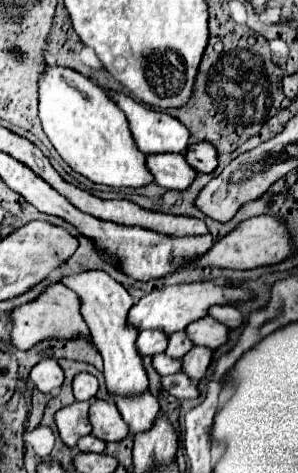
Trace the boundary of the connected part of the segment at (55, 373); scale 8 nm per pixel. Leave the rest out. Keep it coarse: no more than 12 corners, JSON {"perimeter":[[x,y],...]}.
{"perimeter":[[55,358],[31,368],[29,380],[39,392],[55,394],[63,370]]}

